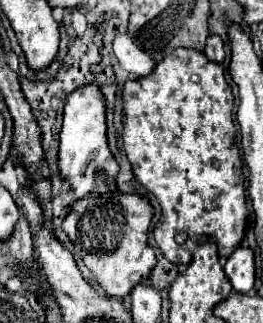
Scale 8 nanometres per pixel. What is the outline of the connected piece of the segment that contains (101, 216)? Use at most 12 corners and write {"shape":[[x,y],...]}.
{"shape":[[76,200],[64,232],[98,288],[122,300],[156,266],[152,204]]}

